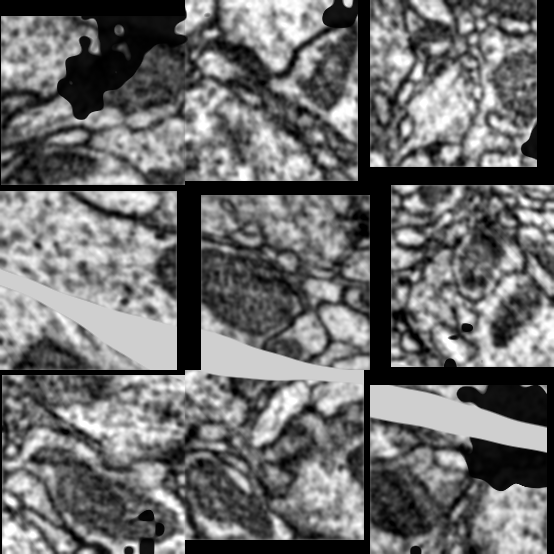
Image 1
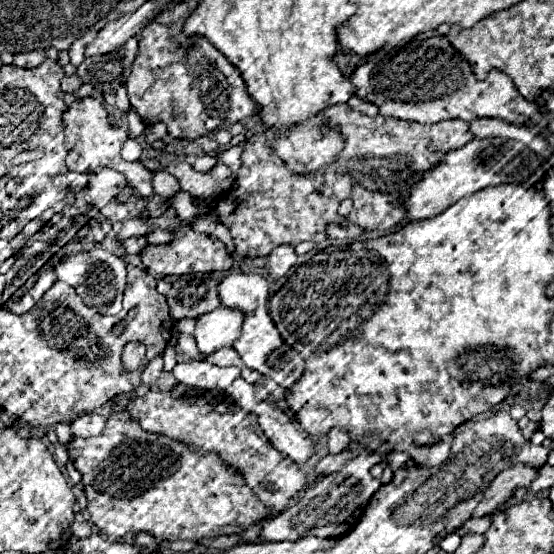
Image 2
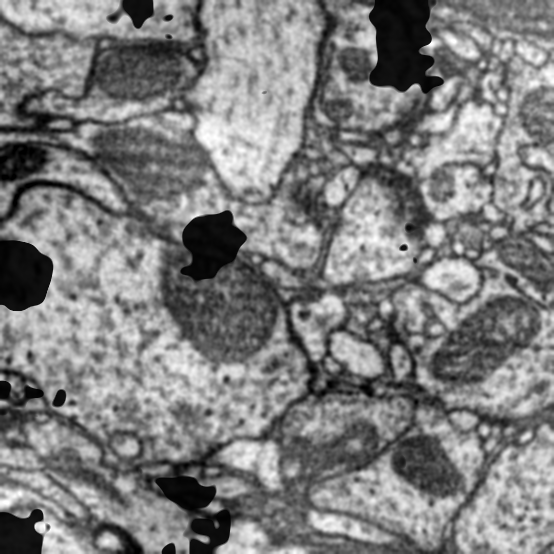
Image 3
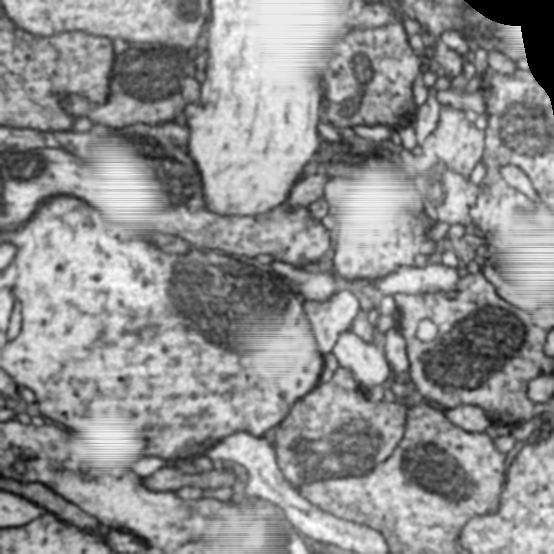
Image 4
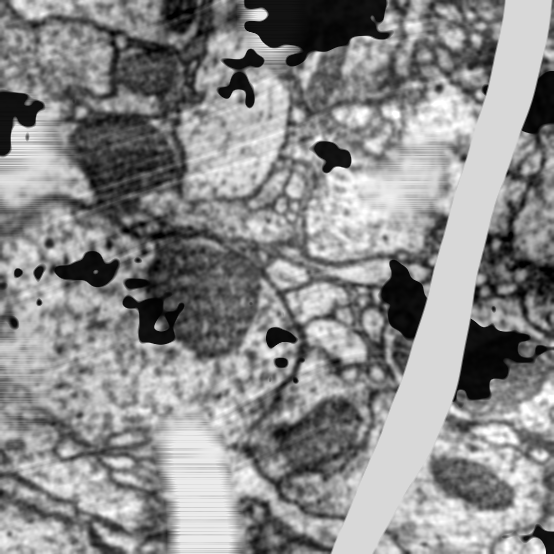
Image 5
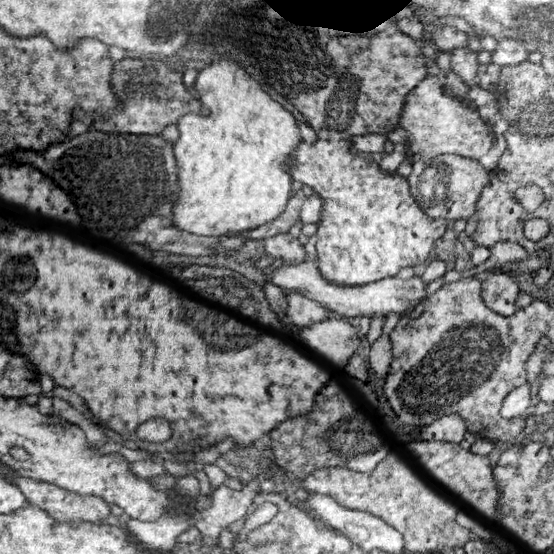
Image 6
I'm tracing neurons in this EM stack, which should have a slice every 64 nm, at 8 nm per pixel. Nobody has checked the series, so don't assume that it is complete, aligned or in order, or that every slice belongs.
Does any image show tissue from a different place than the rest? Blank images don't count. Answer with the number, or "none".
none

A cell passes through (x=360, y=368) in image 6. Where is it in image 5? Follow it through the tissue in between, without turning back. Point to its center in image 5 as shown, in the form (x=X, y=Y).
(x=343, y=314)

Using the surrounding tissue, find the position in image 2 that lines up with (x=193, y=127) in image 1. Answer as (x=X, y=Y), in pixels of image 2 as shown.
(x=353, y=143)

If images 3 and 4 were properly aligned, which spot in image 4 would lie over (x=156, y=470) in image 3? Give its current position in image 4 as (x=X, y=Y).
(x=158, y=463)

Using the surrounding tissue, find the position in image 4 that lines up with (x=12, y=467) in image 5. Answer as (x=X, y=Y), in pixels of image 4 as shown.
(x=37, y=481)

